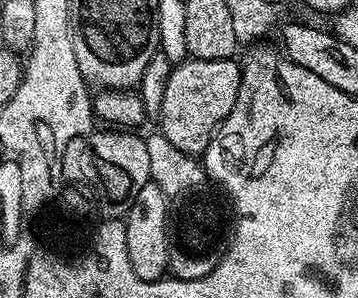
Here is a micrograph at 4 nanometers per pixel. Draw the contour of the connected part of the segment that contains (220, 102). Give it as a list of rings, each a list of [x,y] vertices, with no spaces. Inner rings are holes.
[[[185,59],[175,66],[166,79],[166,95],[158,118],[159,132],[163,133],[178,151],[203,155],[210,148],[219,129],[238,99],[240,65],[232,59]]]

